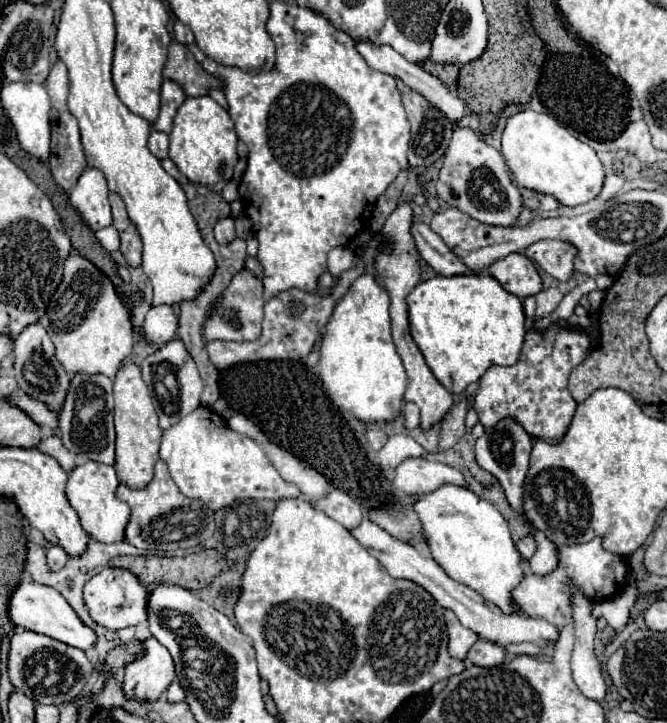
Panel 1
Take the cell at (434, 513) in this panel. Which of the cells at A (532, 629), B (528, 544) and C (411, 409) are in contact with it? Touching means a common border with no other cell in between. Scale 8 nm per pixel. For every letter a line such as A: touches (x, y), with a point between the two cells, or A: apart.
A: touches (469, 587)
B: touches (518, 552)
C: apart

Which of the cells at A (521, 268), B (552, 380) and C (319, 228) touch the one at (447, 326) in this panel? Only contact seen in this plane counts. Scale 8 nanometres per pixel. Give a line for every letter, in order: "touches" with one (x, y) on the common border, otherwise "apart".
A: touches (503, 287)
B: touches (507, 365)
C: apart

